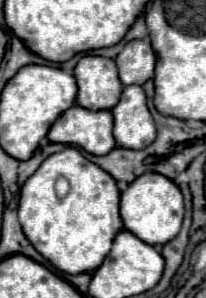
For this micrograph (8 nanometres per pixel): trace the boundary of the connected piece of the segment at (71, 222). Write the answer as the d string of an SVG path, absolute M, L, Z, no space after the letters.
M65 147L49 155L21 187L19 223L31 245L59 271L69 275L93 273L101 267L115 235L123 229L119 206L120 191L113 177L85 159L75 147Z

